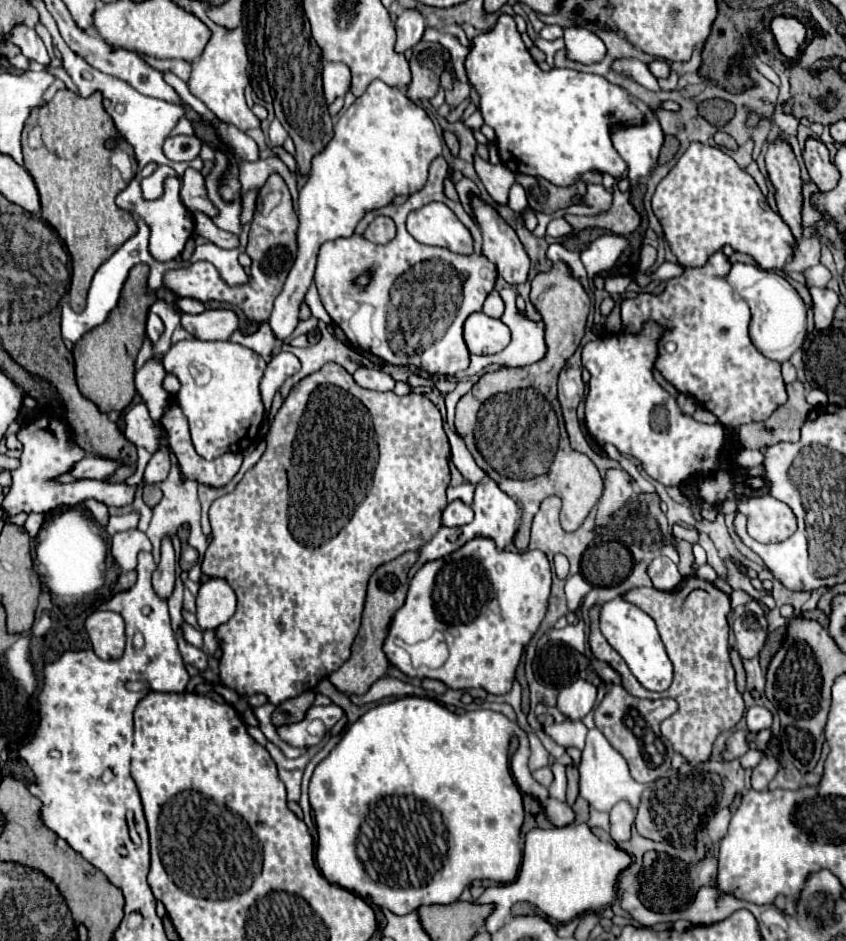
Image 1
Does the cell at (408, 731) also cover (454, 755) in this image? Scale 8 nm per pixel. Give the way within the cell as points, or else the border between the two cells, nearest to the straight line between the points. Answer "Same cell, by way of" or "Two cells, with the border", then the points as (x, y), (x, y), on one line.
Same cell, by way of (451, 761)

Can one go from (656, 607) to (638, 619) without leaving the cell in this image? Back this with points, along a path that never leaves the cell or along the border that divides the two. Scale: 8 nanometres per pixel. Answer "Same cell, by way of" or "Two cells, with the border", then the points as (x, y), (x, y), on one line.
Two cells, with the border (626, 593), (625, 599), (627, 601), (644, 609), (645, 613), (652, 617), (653, 625), (658, 630), (672, 663)

